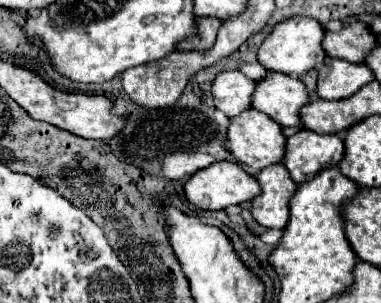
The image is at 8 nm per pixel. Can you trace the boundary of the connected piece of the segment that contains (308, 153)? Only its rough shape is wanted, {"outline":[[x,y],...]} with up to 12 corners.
{"outline":[[300,130],[286,140],[284,166],[296,184],[344,156],[336,134]]}

